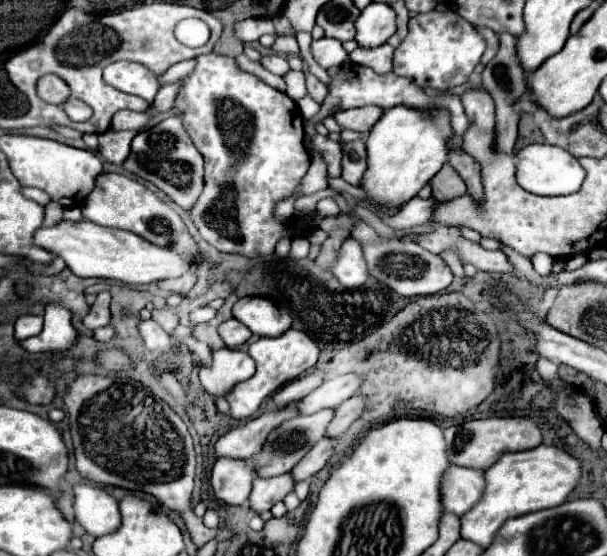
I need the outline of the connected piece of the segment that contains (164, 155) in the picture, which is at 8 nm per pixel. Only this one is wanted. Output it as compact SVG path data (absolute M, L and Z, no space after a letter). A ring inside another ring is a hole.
M176 115L156 123L150 129L140 131L132 141L130 155L122 163L122 169L154 183L160 191L164 191L174 203L178 203L186 211L190 211L194 207L194 203L198 201L202 187L204 187L202 157L200 157L198 149L192 145L190 137L186 135L180 117L176 117ZM174 165L182 165L182 167L174 167Z

